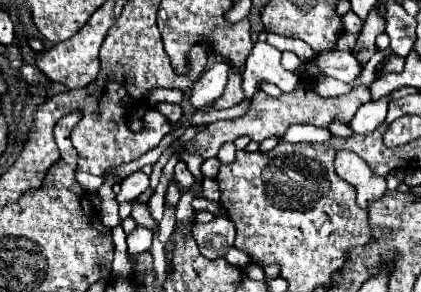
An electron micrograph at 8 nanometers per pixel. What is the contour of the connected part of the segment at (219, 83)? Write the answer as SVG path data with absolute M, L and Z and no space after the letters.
M216 62L214 68L208 68L200 80L192 86L190 90L190 104L194 108L202 108L204 104L216 100L218 96L222 96L224 88L226 88L226 80L228 80L228 62Z

